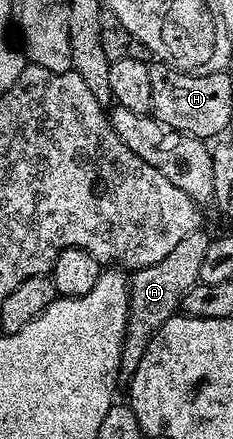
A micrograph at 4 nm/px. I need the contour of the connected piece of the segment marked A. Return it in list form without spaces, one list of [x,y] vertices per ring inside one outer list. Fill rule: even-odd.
[[[199,229],[188,233],[168,257],[156,261],[156,265],[148,265],[133,272],[130,280],[130,312],[126,322],[126,341],[122,345],[121,374],[129,377],[136,373],[136,365],[140,365],[140,357],[144,357],[144,349],[148,349],[150,338],[172,318],[179,314],[182,298],[192,285],[198,283],[200,265],[204,265],[204,257],[208,253],[211,236],[205,235],[205,230]]]

